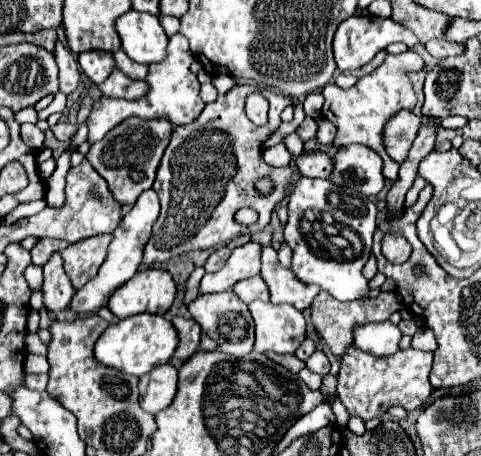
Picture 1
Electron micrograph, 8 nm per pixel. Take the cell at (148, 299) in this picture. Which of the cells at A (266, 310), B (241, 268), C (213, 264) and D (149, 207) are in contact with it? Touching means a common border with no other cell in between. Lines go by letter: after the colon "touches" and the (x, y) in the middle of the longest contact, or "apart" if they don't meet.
A: apart
B: apart
C: apart
D: touches (124, 282)

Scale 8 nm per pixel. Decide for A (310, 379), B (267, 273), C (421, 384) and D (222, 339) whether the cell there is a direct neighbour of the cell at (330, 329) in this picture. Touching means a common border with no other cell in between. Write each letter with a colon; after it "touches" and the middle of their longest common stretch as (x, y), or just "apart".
A: apart
B: touches (313, 299)
C: touches (346, 350)
D: apart

